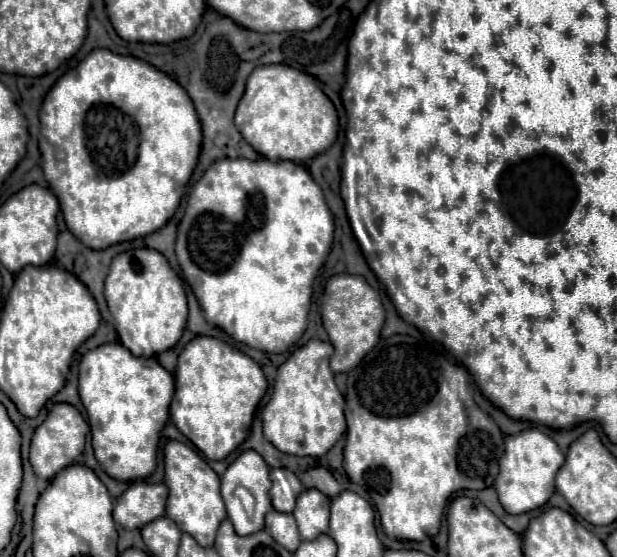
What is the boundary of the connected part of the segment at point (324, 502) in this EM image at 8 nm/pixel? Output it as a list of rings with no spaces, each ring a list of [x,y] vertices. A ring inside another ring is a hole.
[[[304,490],[294,508],[294,518],[304,540],[314,540],[320,534],[328,532],[330,518],[330,500],[318,490]]]

